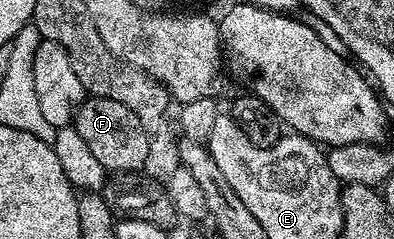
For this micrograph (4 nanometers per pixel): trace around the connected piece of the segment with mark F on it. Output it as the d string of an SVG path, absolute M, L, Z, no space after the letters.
M87 97L74 111L72 130L78 133L78 138L82 141L81 145L92 152L94 161L99 167L102 165L104 169L114 170L113 172L142 172L147 169L146 161L150 158L151 135L146 133L144 124L136 120L136 112L132 112L132 108L127 108L125 104L107 98Z

